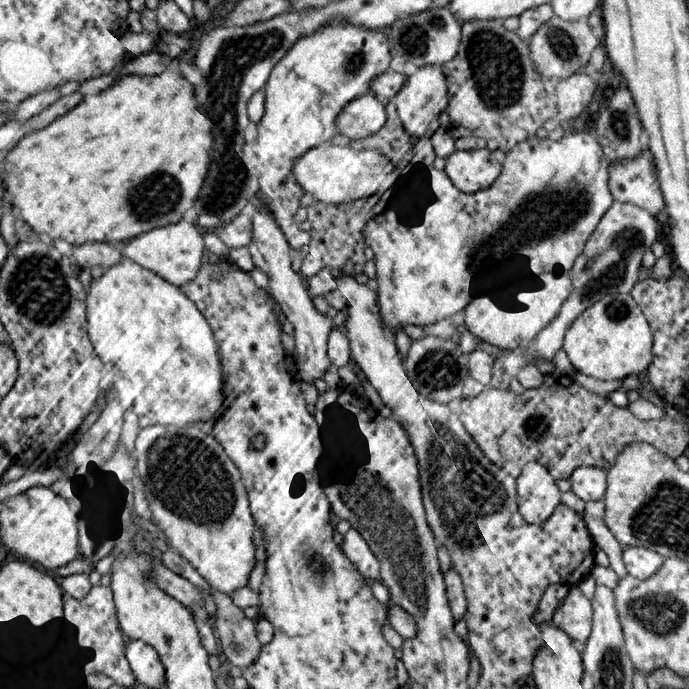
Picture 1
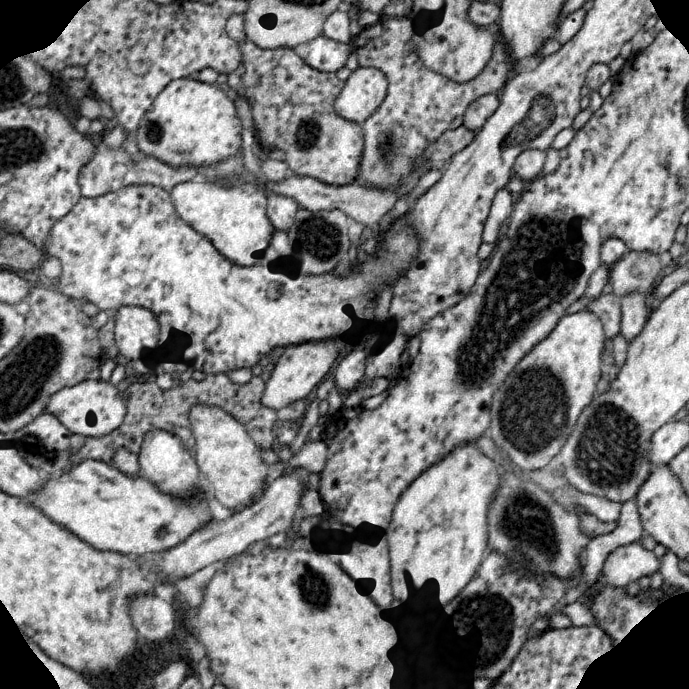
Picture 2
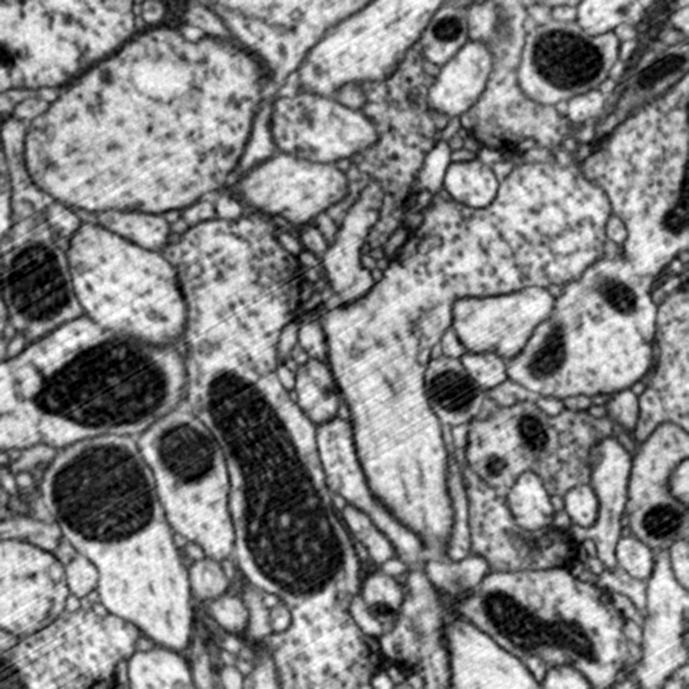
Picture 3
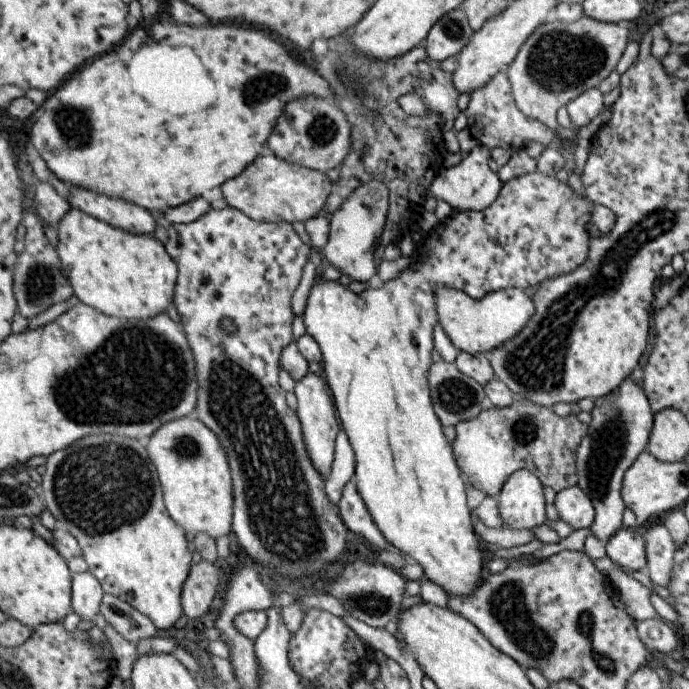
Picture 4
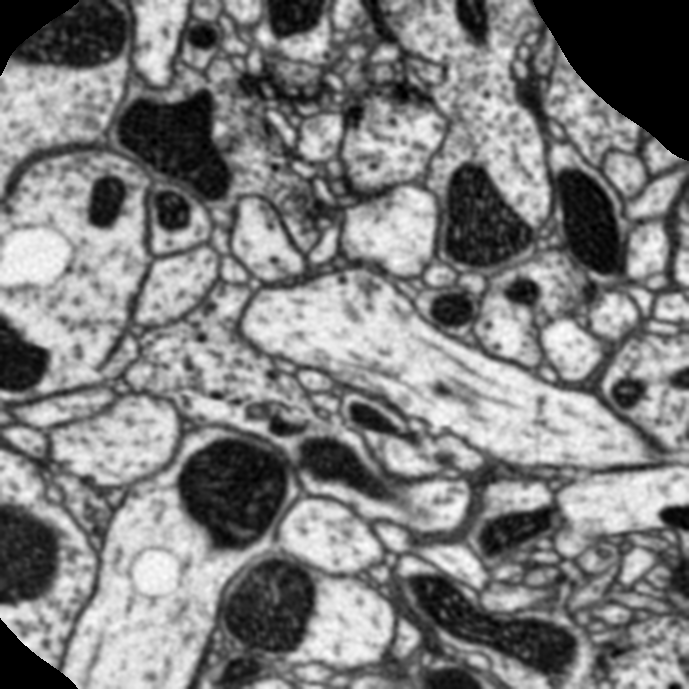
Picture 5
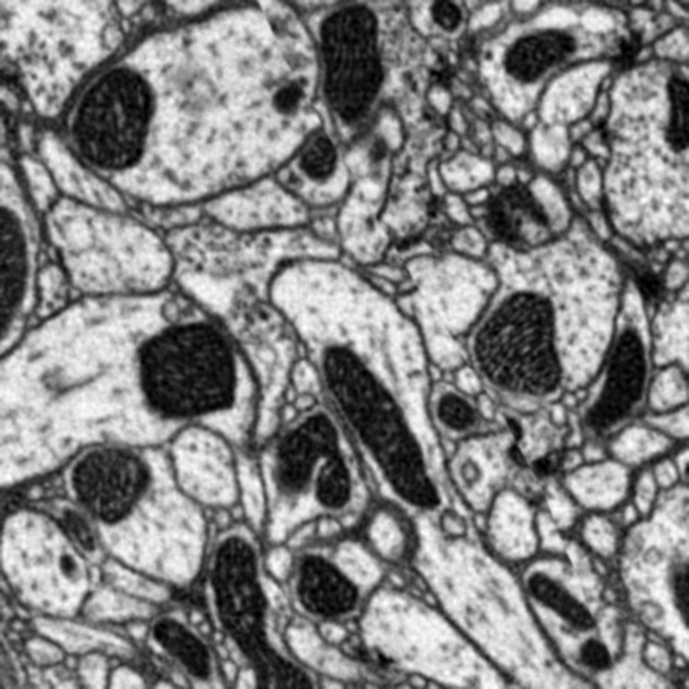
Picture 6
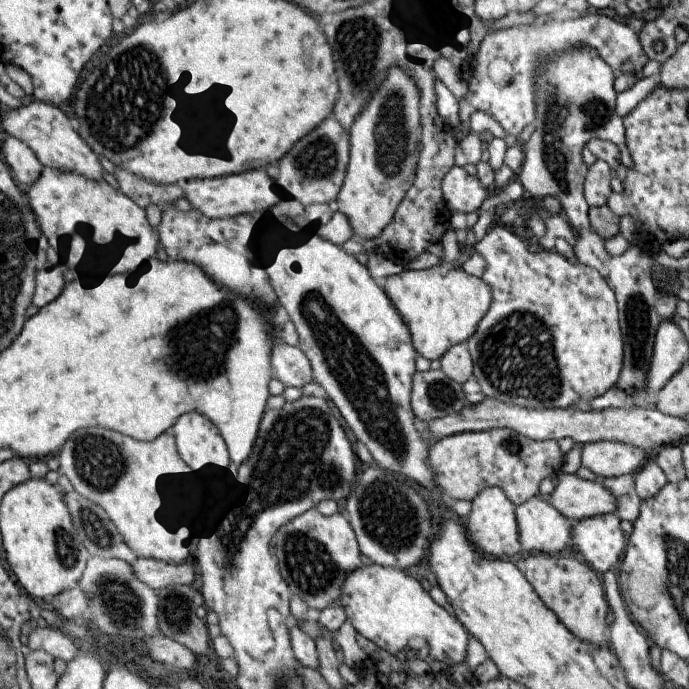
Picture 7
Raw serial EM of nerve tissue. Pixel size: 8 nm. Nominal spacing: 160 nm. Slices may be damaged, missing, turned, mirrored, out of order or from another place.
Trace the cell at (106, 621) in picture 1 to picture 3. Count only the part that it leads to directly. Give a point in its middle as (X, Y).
(26, 688)

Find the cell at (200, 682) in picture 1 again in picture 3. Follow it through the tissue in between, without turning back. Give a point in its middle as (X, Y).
(101, 494)

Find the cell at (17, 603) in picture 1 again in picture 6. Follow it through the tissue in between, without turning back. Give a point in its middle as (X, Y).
(40, 562)

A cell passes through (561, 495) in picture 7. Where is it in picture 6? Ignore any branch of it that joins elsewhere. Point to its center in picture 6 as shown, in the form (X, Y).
(603, 487)

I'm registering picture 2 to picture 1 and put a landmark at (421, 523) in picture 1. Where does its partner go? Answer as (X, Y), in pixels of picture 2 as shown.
(442, 191)

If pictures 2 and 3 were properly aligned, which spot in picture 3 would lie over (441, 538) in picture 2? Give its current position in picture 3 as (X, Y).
(131, 311)

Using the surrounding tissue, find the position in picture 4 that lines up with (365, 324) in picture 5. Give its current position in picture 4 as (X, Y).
(379, 351)

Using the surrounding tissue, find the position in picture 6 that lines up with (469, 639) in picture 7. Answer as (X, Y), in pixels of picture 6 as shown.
(476, 651)

